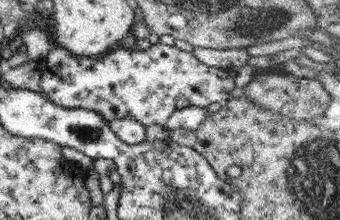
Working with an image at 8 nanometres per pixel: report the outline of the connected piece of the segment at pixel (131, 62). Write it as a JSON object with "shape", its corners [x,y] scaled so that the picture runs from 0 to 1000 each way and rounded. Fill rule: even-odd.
{"shape":[[[468,191],[441,205],[426,227],[359,218],[274,259],[215,259],[197,223],[150,214],[132,268],[115,277],[106,314],[121,336],[115,400],[156,473],[203,495],[271,500],[294,518],[312,555],[379,527],[424,577],[441,564],[482,573],[497,523],[515,500],[521,445],[544,445],[556,477],[591,491],[603,491],[621,464],[656,473],[676,445],[679,409],[691,400],[685,355],[694,336],[685,309],[647,314],[609,300],[585,282],[565,236],[532,232],[515,205],[485,205]]]}

